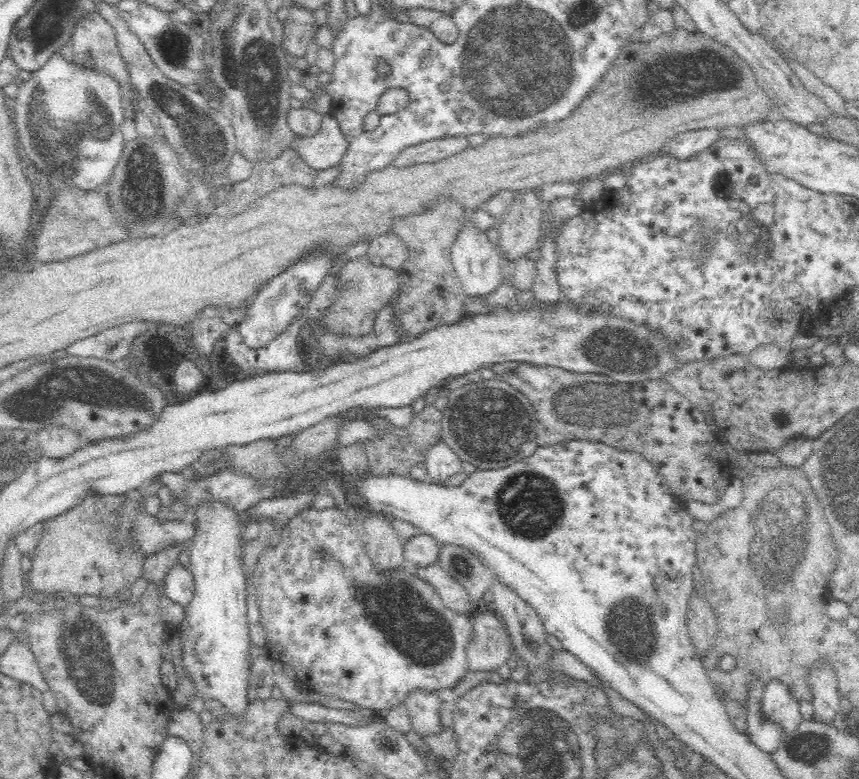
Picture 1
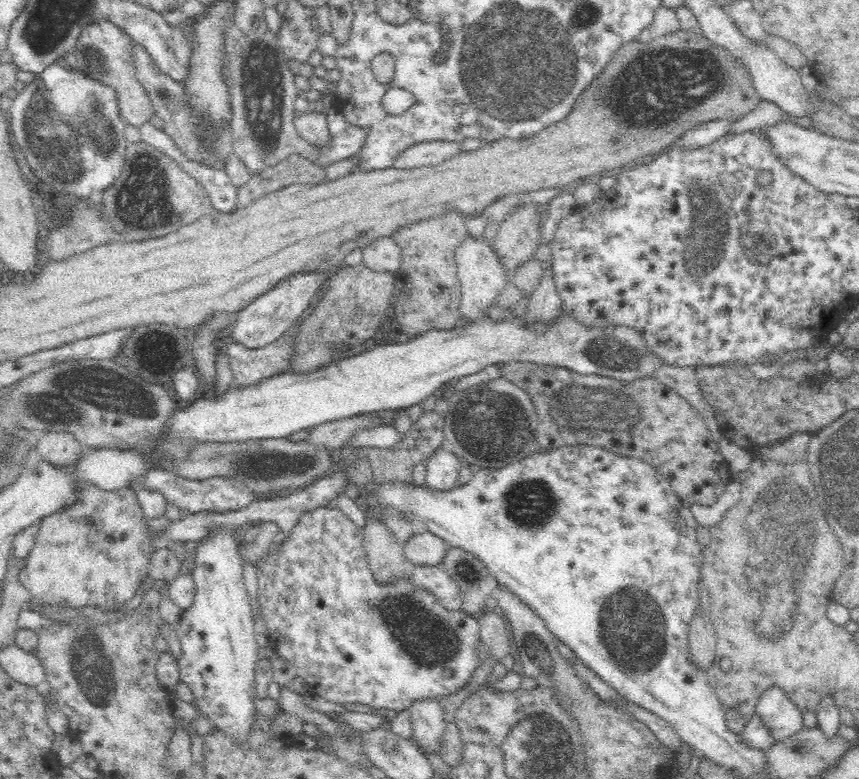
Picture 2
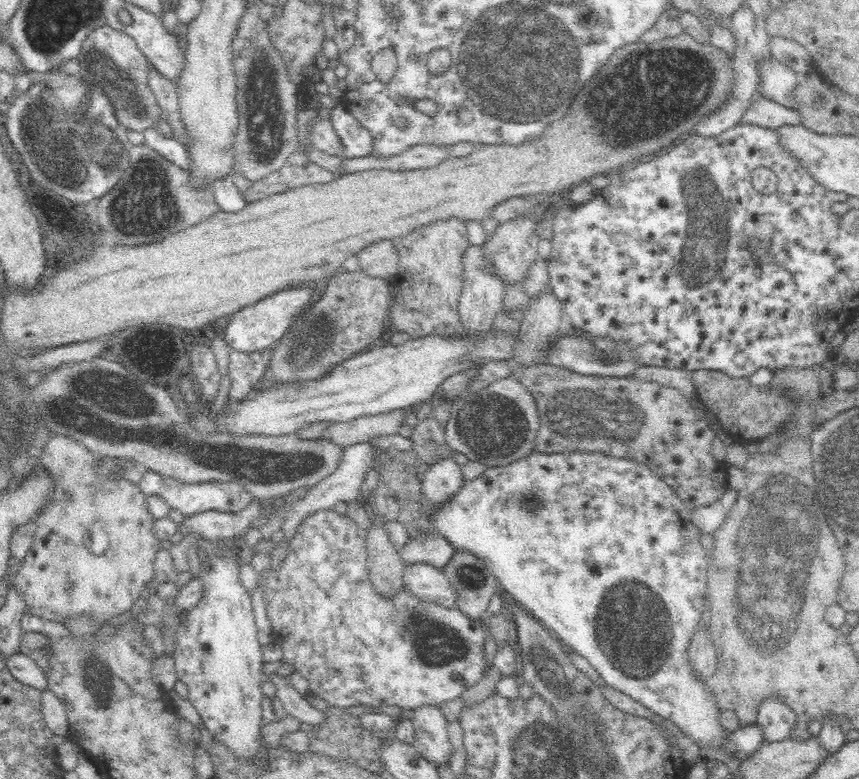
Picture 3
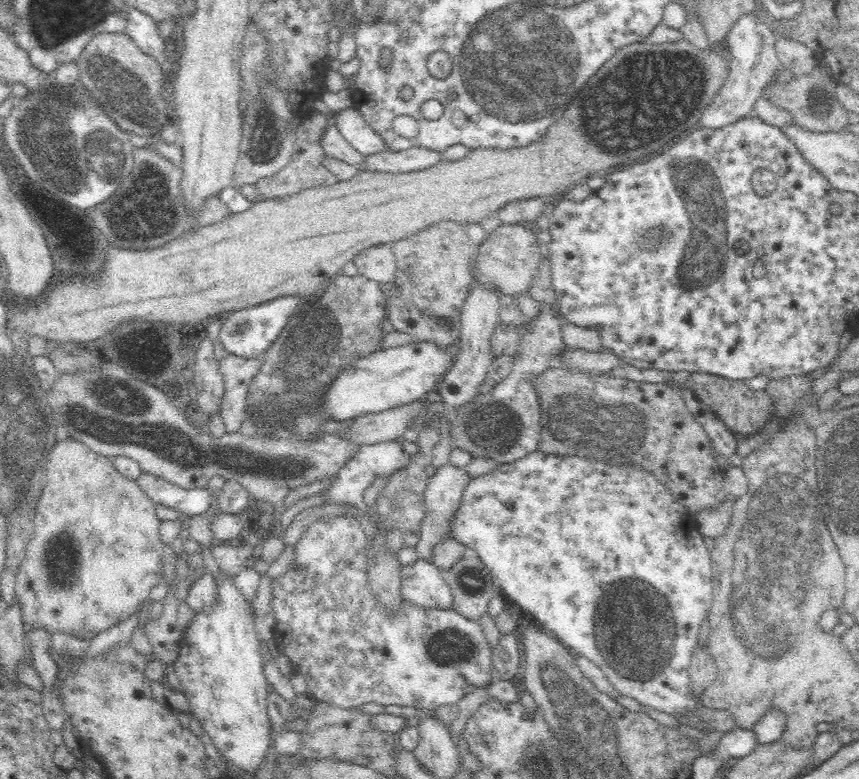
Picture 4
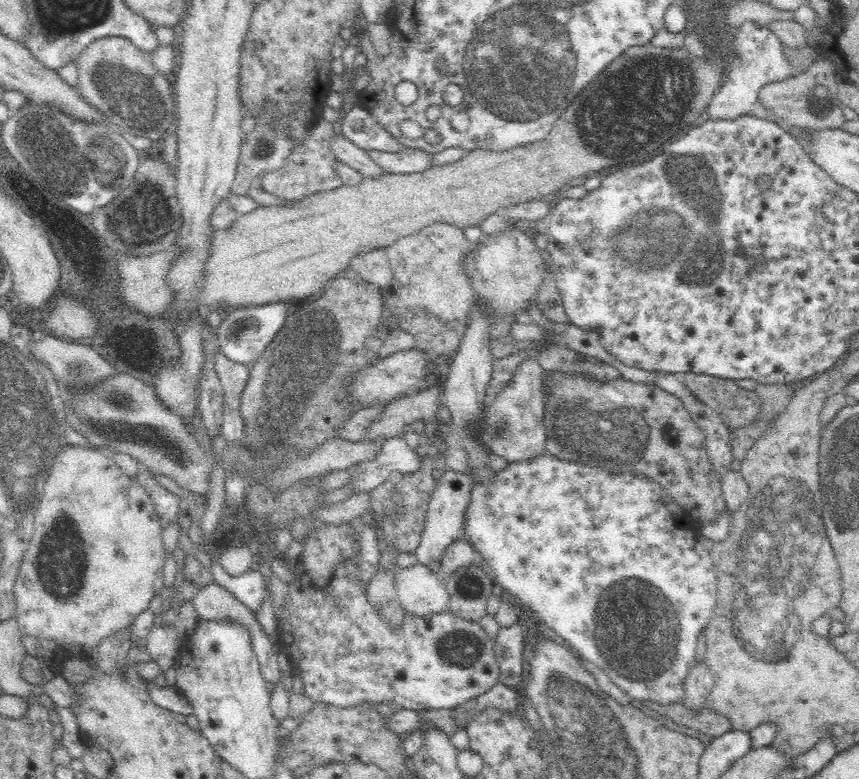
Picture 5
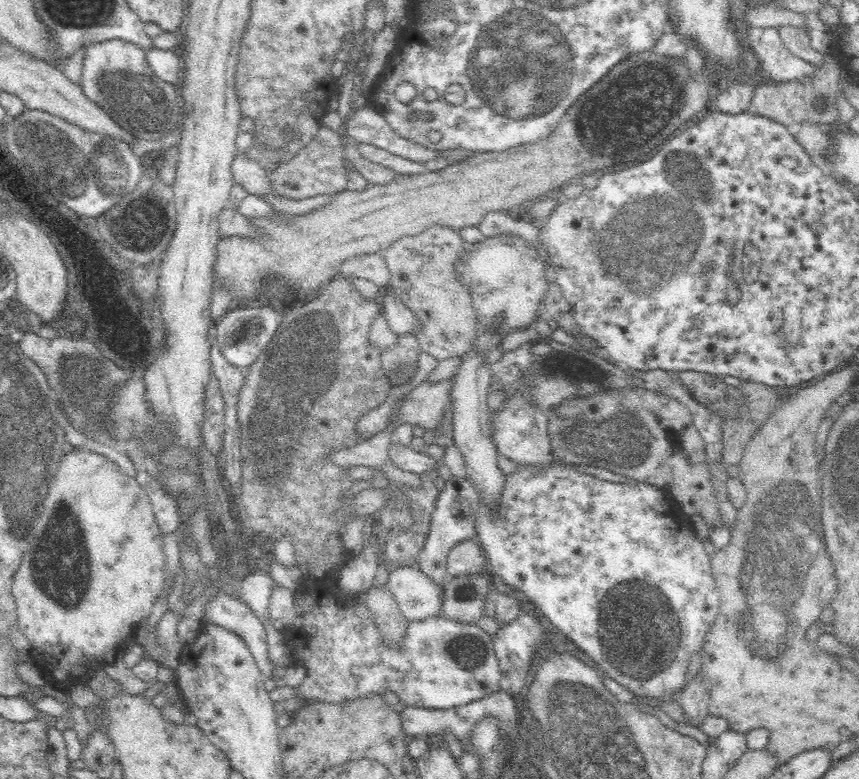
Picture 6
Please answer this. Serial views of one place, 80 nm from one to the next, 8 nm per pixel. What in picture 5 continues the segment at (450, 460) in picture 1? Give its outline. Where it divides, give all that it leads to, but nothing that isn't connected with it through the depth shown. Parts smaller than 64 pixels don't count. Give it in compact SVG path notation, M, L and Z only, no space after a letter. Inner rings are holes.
M445 468L440 482L436 484L436 492L430 495L430 502L425 514L424 528L418 548L415 550L418 562L428 569L439 573L442 554L454 540L465 536L466 509L472 488L475 486L468 472L462 473Z

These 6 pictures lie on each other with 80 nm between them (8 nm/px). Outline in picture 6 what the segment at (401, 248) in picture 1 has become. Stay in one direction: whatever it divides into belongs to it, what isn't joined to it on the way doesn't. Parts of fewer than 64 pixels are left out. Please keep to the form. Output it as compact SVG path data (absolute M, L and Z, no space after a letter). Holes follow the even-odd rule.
M379 253L371 256L372 258L363 256L344 262L339 271L339 277L349 280L353 277L368 278L368 280L376 282L378 288L382 290L384 286L389 284L390 271L387 268L386 260L383 258L383 253L382 256Z

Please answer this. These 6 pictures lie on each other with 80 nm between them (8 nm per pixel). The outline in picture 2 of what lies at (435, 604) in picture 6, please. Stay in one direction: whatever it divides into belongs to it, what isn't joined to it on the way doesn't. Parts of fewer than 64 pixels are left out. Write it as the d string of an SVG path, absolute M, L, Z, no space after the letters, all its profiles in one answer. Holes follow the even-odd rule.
M416 565L408 579L420 589L432 591L448 610L454 612L462 606L461 587L442 566Z

